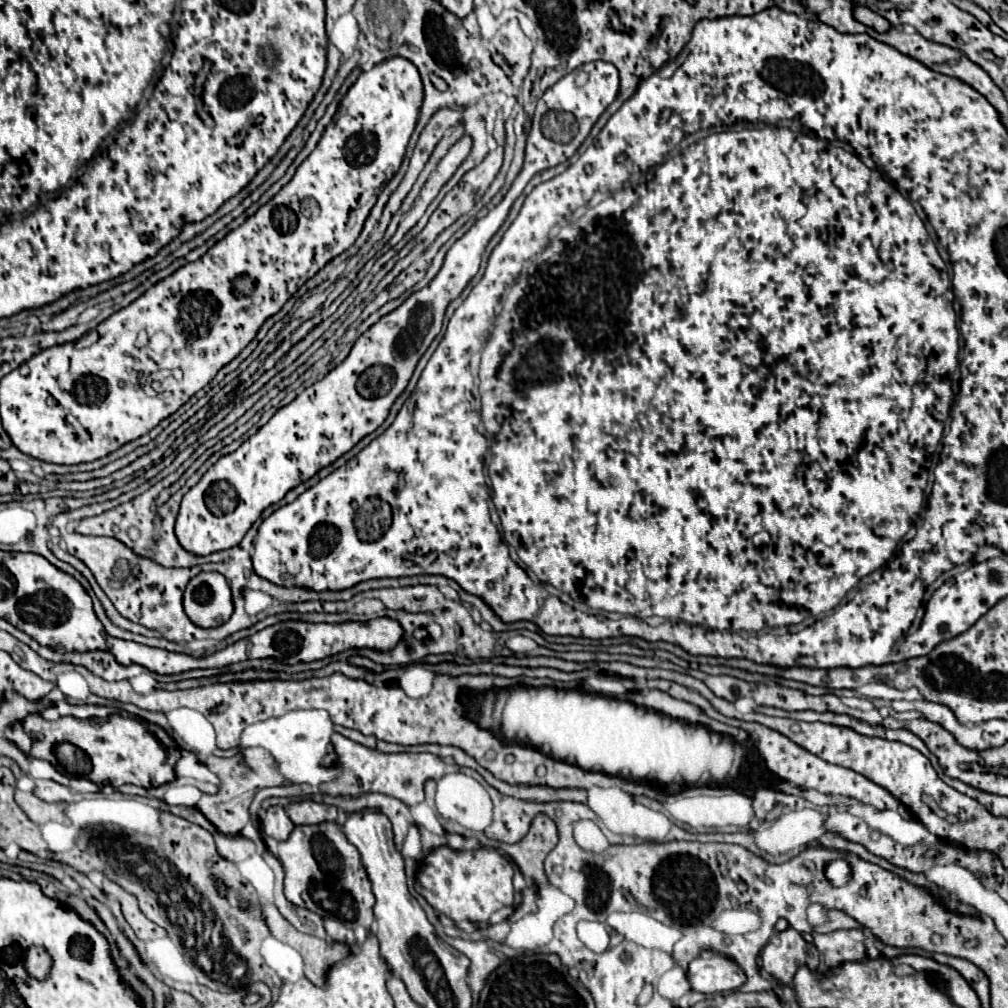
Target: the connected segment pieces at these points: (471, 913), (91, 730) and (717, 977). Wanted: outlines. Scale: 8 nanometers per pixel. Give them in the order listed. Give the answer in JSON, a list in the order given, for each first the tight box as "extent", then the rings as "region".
[{"extent":[415,846,515,924],"region":[[[441,846],[433,850],[419,868],[415,890],[437,912],[449,916],[453,922],[469,920],[489,924],[493,912],[515,904],[513,864],[495,850],[481,848],[475,852],[457,852],[449,846]]]},{"extent":[23,714,181,790],"region":[[[29,714],[23,720],[25,732],[35,740],[31,756],[41,758],[57,766],[57,756],[55,748],[63,742],[69,742],[83,750],[91,764],[93,770],[87,774],[91,782],[95,782],[99,788],[105,784],[111,784],[113,788],[123,786],[123,784],[135,784],[145,790],[149,786],[157,788],[167,782],[173,782],[177,778],[175,774],[175,764],[181,758],[179,748],[167,748],[163,746],[139,720],[131,720],[119,714],[113,714],[105,720],[101,718],[87,718],[87,720],[77,720],[71,716],[63,716],[57,722],[49,722],[41,718],[39,714]]]},{"extent":[689,954,747,994],"region":[[[703,954],[689,964],[689,984],[695,992],[723,994],[741,988],[747,982],[745,972],[729,958],[719,954]]]}]

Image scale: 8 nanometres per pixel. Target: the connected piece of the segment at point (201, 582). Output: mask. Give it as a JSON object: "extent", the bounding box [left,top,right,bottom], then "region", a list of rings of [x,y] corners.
{"extent":[183,572,233,628],"region":[[[201,572],[185,588],[183,608],[189,620],[201,628],[215,628],[233,614],[231,590],[219,572]]]}

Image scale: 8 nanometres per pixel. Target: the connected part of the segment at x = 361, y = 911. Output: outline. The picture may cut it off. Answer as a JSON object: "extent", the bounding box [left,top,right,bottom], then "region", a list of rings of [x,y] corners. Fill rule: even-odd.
{"extent":[277,824,373,930],"region":[[[317,824],[317,826],[295,826],[289,840],[279,842],[277,858],[285,870],[285,898],[295,906],[313,910],[321,914],[321,918],[333,918],[345,922],[349,928],[365,926],[369,930],[373,922],[373,892],[369,886],[369,878],[365,878],[365,866],[361,866],[361,856],[353,850],[353,844],[345,838],[339,824]]]}

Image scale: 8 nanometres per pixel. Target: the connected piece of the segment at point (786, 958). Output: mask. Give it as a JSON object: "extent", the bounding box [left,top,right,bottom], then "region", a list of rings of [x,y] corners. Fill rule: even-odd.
{"extent":[761,928,819,984],"region":[[[787,928],[779,934],[779,944],[767,944],[761,952],[763,970],[773,976],[781,984],[793,984],[793,974],[801,966],[817,968],[819,966],[819,952],[813,944],[805,942],[803,936]]]}

